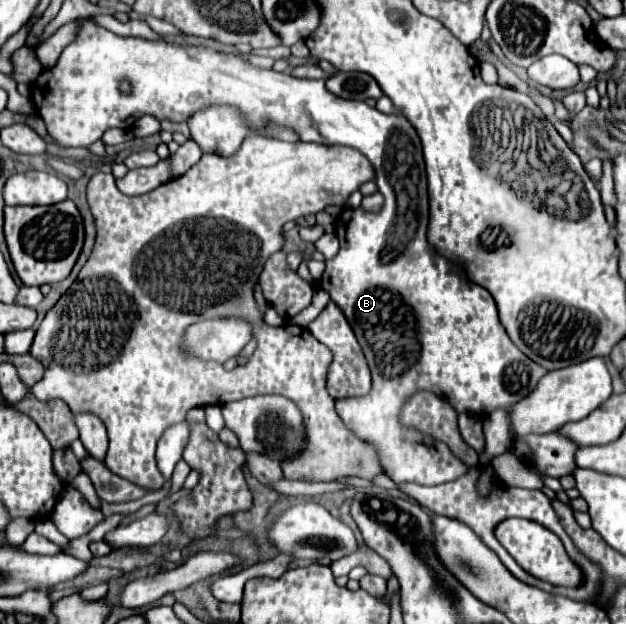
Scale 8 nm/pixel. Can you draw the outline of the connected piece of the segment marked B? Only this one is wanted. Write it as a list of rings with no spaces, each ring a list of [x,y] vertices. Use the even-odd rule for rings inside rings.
[[[79,19],[77,23],[79,27],[77,27],[75,39],[61,51],[53,67],[41,71],[41,75],[35,79],[31,87],[31,101],[39,117],[45,121],[49,135],[55,137],[65,147],[87,147],[97,139],[101,139],[101,135],[107,129],[130,129],[130,121],[133,123],[143,115],[151,115],[157,121],[181,123],[193,117],[197,109],[205,109],[205,105],[231,105],[241,113],[241,117],[245,117],[251,133],[259,133],[267,125],[275,123],[299,133],[301,141],[315,141],[325,145],[347,145],[347,147],[359,149],[375,165],[375,173],[377,173],[375,183],[385,197],[385,205],[379,213],[365,213],[359,207],[359,209],[341,213],[337,217],[335,229],[337,229],[337,239],[341,243],[341,251],[337,253],[335,259],[327,261],[323,279],[319,281],[319,287],[331,295],[331,299],[345,313],[349,325],[353,325],[351,329],[365,353],[365,359],[373,377],[373,391],[367,393],[365,397],[336,400],[335,408],[339,417],[343,419],[345,425],[349,425],[353,433],[359,433],[361,439],[365,437],[367,441],[377,445],[381,465],[395,483],[417,483],[417,485],[399,485],[405,495],[413,497],[421,507],[425,507],[433,515],[457,519],[467,527],[471,527],[475,535],[479,535],[479,539],[497,553],[501,563],[519,581],[547,593],[557,593],[573,601],[591,601],[593,605],[597,605],[595,603],[597,593],[601,593],[601,567],[579,553],[579,549],[563,531],[549,499],[541,491],[503,487],[503,489],[493,489],[489,497],[479,497],[475,489],[479,467],[469,469],[461,459],[453,457],[453,453],[445,443],[433,441],[431,436],[405,428],[405,425],[401,425],[399,421],[401,405],[417,391],[431,391],[447,399],[449,405],[457,409],[457,413],[467,411],[467,413],[485,415],[497,407],[503,407],[507,411],[521,397],[529,395],[539,383],[539,379],[547,373],[541,365],[531,361],[511,343],[503,325],[499,323],[497,307],[489,291],[477,283],[465,281],[461,267],[457,267],[451,261],[449,263],[441,261],[443,257],[437,257],[431,245],[427,243],[427,237],[425,237],[427,221],[429,221],[427,177],[425,177],[421,141],[417,137],[417,131],[413,131],[413,125],[409,125],[409,121],[405,121],[403,115],[397,115],[397,113],[385,115],[363,101],[341,99],[329,93],[325,89],[325,81],[321,79],[319,81],[297,79],[287,73],[255,67],[241,55],[221,53],[203,45],[179,45],[179,43],[167,43],[167,41],[149,41],[141,37],[121,37],[93,23],[91,19]],[[123,81],[127,81],[131,87],[127,95],[121,93],[119,89]],[[509,517],[523,517],[551,531],[559,531],[559,539],[563,541],[567,555],[583,569],[583,575],[585,575],[583,585],[577,589],[555,587],[523,571],[515,563],[515,559],[507,551],[503,551],[503,547],[493,535],[495,527]]]

